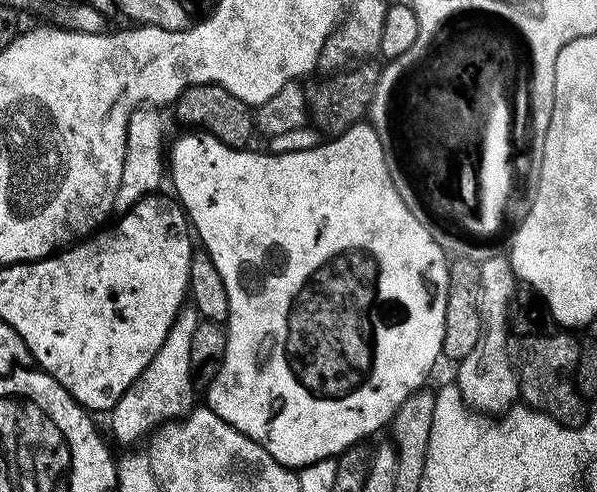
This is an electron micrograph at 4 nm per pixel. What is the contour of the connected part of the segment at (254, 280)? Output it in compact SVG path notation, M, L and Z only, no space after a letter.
M358 123L352 125L350 129L336 134L332 139L325 139L312 147L307 147L303 151L291 151L290 153L270 153L268 151L252 153L252 148L249 147L232 149L204 131L185 131L185 134L174 143L173 150L171 149L172 145L167 153L167 173L170 178L173 176L174 191L172 190L172 192L175 194L176 200L180 201L181 208L184 209L185 216L189 219L192 232L195 234L200 248L209 252L211 263L215 263L215 268L219 270L219 275L223 275L223 287L227 287L229 319L225 325L225 354L223 355L223 363L219 367L213 382L209 384L208 389L204 390L203 397L209 400L206 401L207 407L211 411L215 411L215 415L219 415L219 419L223 419L223 423L231 423L231 427L235 427L235 431L247 435L252 441L263 446L267 451L267 455L274 457L280 465L294 471L300 471L306 465L314 465L316 461L328 461L336 458L346 449L358 444L363 439L360 437L369 437L372 433L379 432L384 425L386 428L392 422L396 412L399 411L400 405L412 393L420 390L426 384L424 381L428 379L429 372L436 367L437 361L440 362L442 360L443 323L447 315L447 287L449 286L451 261L447 253L441 249L439 243L431 237L427 227L423 227L423 223L419 223L419 219L415 219L415 215L411 215L411 211L407 211L407 203L401 198L399 191L395 191L395 183L391 183L389 164L384 157L383 143L379 143L379 135L373 130L372 124Z

